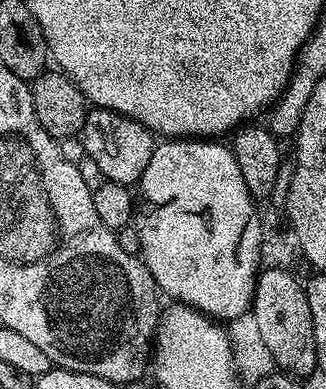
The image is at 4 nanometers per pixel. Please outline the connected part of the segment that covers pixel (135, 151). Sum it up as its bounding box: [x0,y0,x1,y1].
[82,107,157,185]

